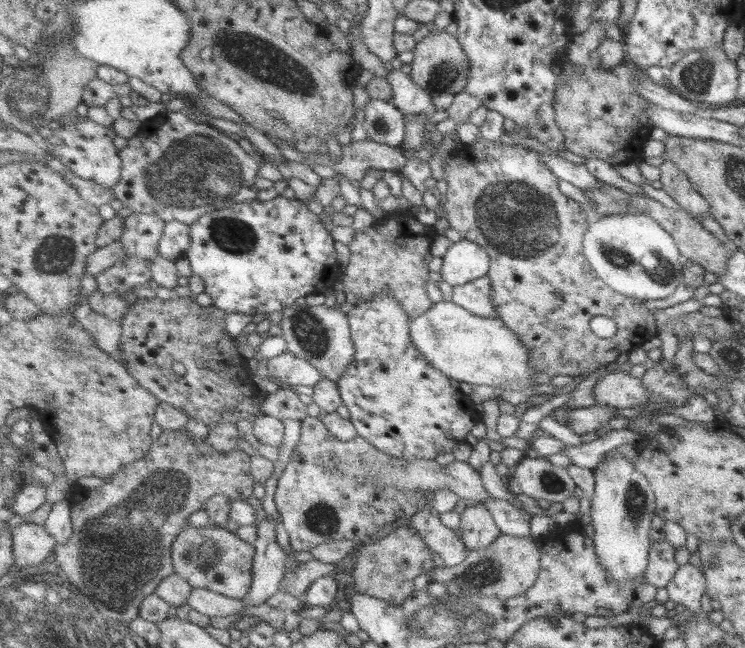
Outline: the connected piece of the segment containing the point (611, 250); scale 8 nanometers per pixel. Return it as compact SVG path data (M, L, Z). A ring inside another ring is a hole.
M612 214L592 218L585 253L594 270L614 290L643 301L672 296L682 281L682 267L687 260L680 254L672 236L646 214Z

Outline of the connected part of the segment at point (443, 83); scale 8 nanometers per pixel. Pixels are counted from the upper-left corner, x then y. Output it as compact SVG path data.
M445 30L437 34L430 33L422 42L417 44L414 53L415 59L412 62L411 78L420 88L424 88L428 95L438 97L440 94L449 93L458 96L466 91L473 62L457 35L452 35Z

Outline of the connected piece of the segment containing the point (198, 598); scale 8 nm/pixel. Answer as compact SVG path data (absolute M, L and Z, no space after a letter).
M195 588L189 605L200 613L212 616L234 616L247 608L244 599L226 597L206 588Z

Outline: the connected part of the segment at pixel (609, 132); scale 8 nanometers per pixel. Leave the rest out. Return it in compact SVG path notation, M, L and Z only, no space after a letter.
M593 22L585 33L572 36L573 42L564 57L579 66L578 77L561 77L561 82L558 83L557 101L554 102L554 106L557 108L558 126L565 132L569 150L587 160L601 159L614 166L638 161L643 158L643 146L650 139L653 130L649 116L645 113L645 104L648 101L642 98L637 90L638 78L636 75L639 71L642 74L643 70L631 63L622 64L616 71L600 69L592 64L590 52L598 51L603 42L609 38L602 23Z

